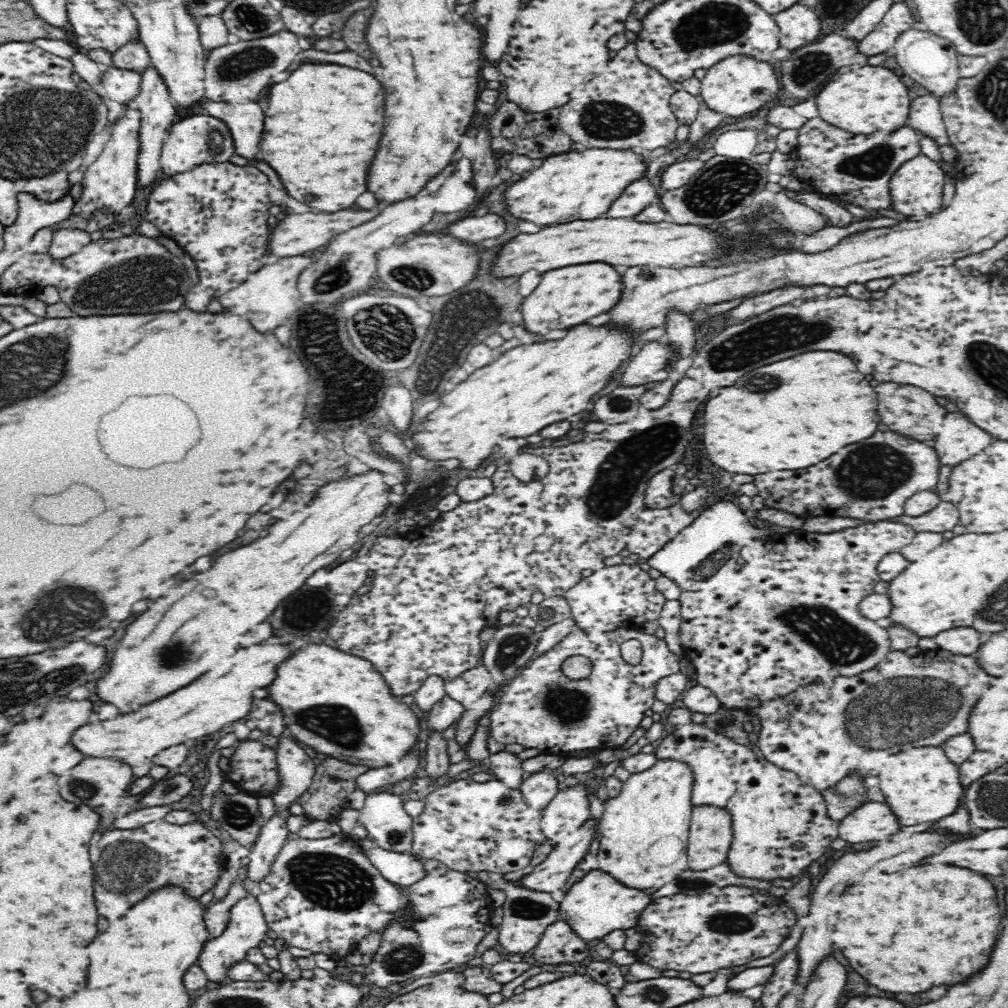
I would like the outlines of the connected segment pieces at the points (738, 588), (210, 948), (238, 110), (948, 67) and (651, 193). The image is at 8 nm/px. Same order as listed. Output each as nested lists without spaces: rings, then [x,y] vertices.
[[[868,521],[857,527],[845,528],[838,532],[822,534],[821,532],[806,532],[803,529],[790,530],[788,533],[774,533],[765,539],[766,553],[755,562],[742,563],[738,572],[734,574],[732,582],[726,588],[713,590],[698,590],[697,592],[682,591],[678,602],[681,605],[680,641],[683,647],[683,656],[692,662],[696,669],[697,684],[709,688],[716,694],[721,705],[726,709],[738,709],[742,712],[758,707],[762,702],[770,702],[778,697],[794,692],[798,686],[806,686],[815,682],[817,678],[830,681],[837,676],[856,676],[857,674],[872,670],[891,651],[891,642],[886,627],[880,626],[876,621],[866,618],[859,609],[859,604],[875,593],[874,587],[880,581],[876,564],[886,554],[900,552],[908,546],[916,536],[916,530],[910,525],[892,521]]]
[[[248,894],[240,902],[237,902],[231,908],[229,923],[223,930],[223,933],[206,942],[203,946],[204,950],[200,953],[198,964],[206,973],[207,980],[217,983],[224,982],[227,978],[227,970],[233,964],[243,961],[250,949],[258,947],[258,944],[266,937],[268,928],[266,919],[264,919],[264,913],[256,897]]]
[[[203,100],[200,103],[195,103],[192,107],[197,106],[200,110],[206,110],[208,116],[218,118],[224,122],[234,141],[235,154],[242,157],[248,162],[256,162],[252,160],[258,154],[258,144],[260,144],[260,136],[262,136],[262,126],[264,126],[264,112],[260,108],[258,102],[244,102],[229,104],[228,102],[212,102]]]
[[[913,27],[910,30],[902,31],[894,43],[896,60],[902,66],[904,72],[924,89],[934,95],[938,100],[946,98],[956,90],[957,82],[961,79],[958,53],[954,45],[946,38],[942,38],[930,31],[920,31]]]
[[[644,173],[640,178],[632,180],[622,190],[606,214],[610,218],[633,218],[638,212],[642,212],[646,206],[658,202],[658,193],[656,180],[646,177],[646,173]]]

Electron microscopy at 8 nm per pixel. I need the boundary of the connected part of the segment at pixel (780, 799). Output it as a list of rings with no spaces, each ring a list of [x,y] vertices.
[[[766,759],[758,764],[750,782],[739,785],[725,808],[731,814],[733,828],[727,861],[737,876],[760,880],[800,877],[826,852],[830,842],[839,837],[839,822],[826,815],[826,803],[820,791],[806,784],[795,772],[784,770]]]

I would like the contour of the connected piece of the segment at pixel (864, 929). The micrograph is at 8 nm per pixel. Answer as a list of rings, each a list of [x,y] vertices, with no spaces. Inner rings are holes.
[[[924,864],[924,866],[912,866],[912,868],[906,868],[906,870],[900,870],[896,874],[880,874],[868,882],[856,882],[852,884],[850,888],[846,888],[844,896],[842,896],[842,902],[844,902],[844,908],[840,910],[838,918],[842,920],[842,930],[836,930],[842,934],[842,954],[848,958],[848,962],[852,964],[852,968],[856,968],[870,984],[878,986],[880,990],[884,992],[910,992],[910,994],[918,994],[918,992],[924,992],[924,990],[930,990],[932,986],[938,986],[938,984],[946,984],[946,986],[952,986],[952,984],[958,984],[958,982],[964,982],[966,978],[970,978],[970,974],[978,972],[980,968],[984,968],[988,964],[988,958],[990,958],[990,952],[998,940],[998,926],[1000,926],[1000,918],[1002,918],[1002,912],[998,908],[998,902],[996,902],[996,892],[994,892],[994,886],[984,878],[984,876],[978,876],[974,874],[972,870],[966,870],[966,868],[960,868],[960,866],[948,866],[948,864]],[[956,958],[958,958],[958,976],[946,976],[950,974],[954,968],[956,968]]]

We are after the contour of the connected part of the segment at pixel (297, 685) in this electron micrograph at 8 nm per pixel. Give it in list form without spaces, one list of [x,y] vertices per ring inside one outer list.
[[[306,646],[278,666],[278,678],[268,686],[270,698],[282,708],[286,731],[317,753],[327,754],[347,763],[364,765],[369,769],[400,762],[415,749],[420,736],[420,720],[410,706],[393,695],[386,679],[365,658],[340,652],[330,646]]]

